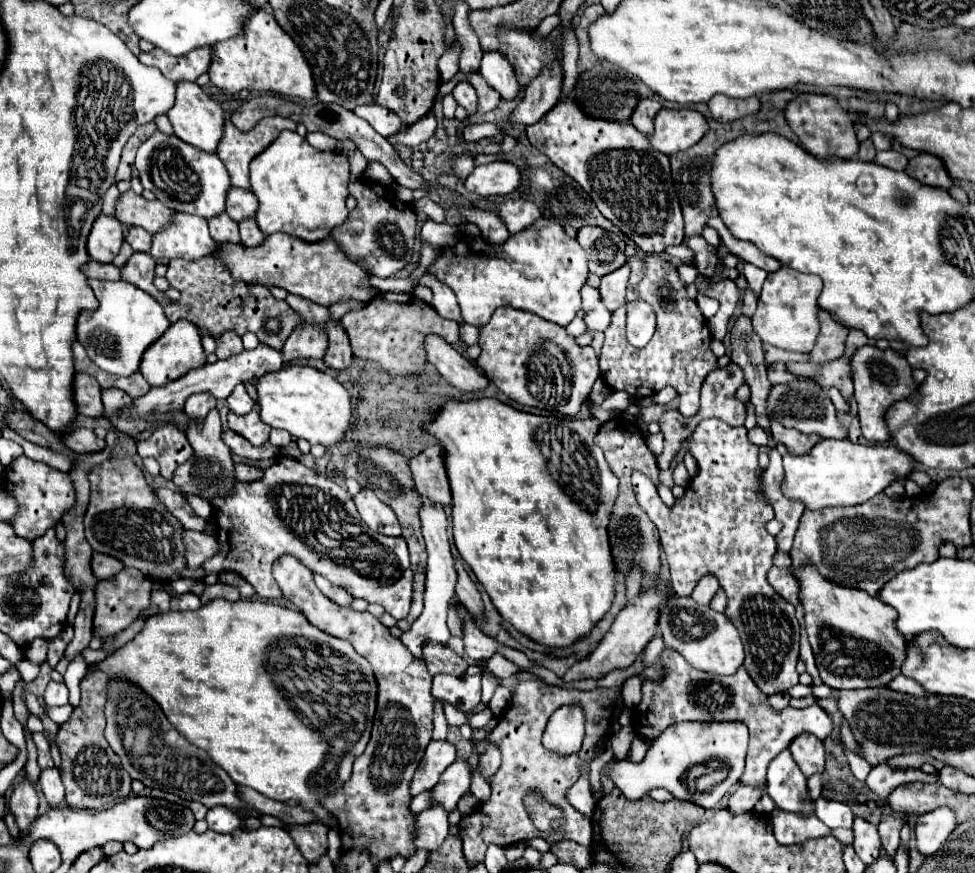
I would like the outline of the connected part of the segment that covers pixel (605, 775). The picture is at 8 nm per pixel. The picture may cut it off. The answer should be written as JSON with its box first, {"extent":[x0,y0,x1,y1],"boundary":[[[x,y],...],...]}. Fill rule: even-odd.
{"extent":[593,759,619,801],"boundary":[[[611,759],[609,763],[603,765],[603,769],[601,769],[601,789],[593,795],[593,801],[601,799],[603,795],[607,795],[607,793],[611,793],[611,791],[615,789],[615,785],[613,785],[613,781],[611,781],[611,777],[609,777],[609,771],[613,769],[613,765],[615,765],[617,761],[619,761],[619,759]]]}

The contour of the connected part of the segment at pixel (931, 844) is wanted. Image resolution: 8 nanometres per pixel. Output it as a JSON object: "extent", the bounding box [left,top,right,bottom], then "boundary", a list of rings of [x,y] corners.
{"extent":[915,807,957,855],"boundary":[[[939,807],[935,811],[929,811],[917,819],[915,833],[917,833],[917,849],[925,855],[933,855],[941,849],[947,835],[955,829],[957,819],[953,809]]]}

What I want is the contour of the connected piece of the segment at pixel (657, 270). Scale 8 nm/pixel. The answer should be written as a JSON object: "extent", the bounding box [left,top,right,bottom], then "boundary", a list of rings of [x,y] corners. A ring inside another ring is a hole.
{"extent":[599,255,717,417],"boundary":[[[633,255],[627,257],[631,269],[627,285],[627,301],[647,301],[657,315],[657,329],[643,349],[633,349],[626,337],[626,308],[613,311],[611,325],[605,329],[605,341],[599,355],[601,375],[615,391],[627,391],[635,401],[655,395],[659,389],[671,385],[681,397],[679,411],[693,417],[699,409],[699,391],[705,375],[717,367],[717,357],[711,353],[711,333],[697,301],[689,299],[687,283],[681,281],[677,267],[661,255]]]}

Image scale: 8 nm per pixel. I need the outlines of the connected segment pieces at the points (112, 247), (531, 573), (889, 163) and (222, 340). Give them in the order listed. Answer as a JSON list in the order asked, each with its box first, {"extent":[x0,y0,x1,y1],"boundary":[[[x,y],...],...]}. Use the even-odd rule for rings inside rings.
[{"extent":[87,215,123,263],"boundary":[[[99,215],[87,239],[87,253],[99,263],[111,263],[123,243],[123,229],[115,215]]]},{"extent":[423,397,617,647],"boundary":[[[481,397],[481,399],[471,399],[471,401],[445,399],[437,411],[433,411],[431,407],[425,407],[425,413],[429,419],[423,425],[423,429],[429,435],[433,435],[435,439],[439,439],[439,443],[443,445],[443,463],[445,463],[445,471],[447,471],[449,487],[451,487],[451,495],[453,495],[451,505],[453,505],[455,547],[461,553],[461,557],[465,559],[465,563],[473,569],[479,583],[489,593],[489,597],[491,597],[493,605],[497,607],[497,611],[501,613],[501,617],[507,623],[511,623],[517,631],[525,633],[527,637],[531,637],[543,645],[549,645],[549,647],[567,647],[573,641],[587,635],[593,629],[593,625],[609,611],[613,597],[615,597],[615,567],[613,567],[611,547],[609,547],[609,539],[607,539],[607,523],[609,523],[611,507],[617,497],[617,477],[609,469],[609,465],[603,457],[603,451],[593,443],[597,429],[599,429],[599,421],[597,419],[567,419],[567,417],[533,415],[533,413],[513,409],[511,405],[505,405],[493,397]],[[593,483],[595,483],[595,491],[597,491],[595,503],[587,501],[589,499],[587,495],[591,495],[591,493],[587,493],[589,491],[587,485],[593,487]]]},{"extent":[875,149,907,171],"boundary":[[[887,149],[887,151],[877,151],[875,163],[885,165],[885,167],[895,169],[895,171],[903,171],[907,165],[907,157],[895,149]]]},{"extent":[215,331,243,359],"boundary":[[[225,331],[223,335],[219,335],[219,337],[215,339],[215,343],[217,343],[215,353],[217,353],[219,359],[227,359],[227,357],[243,351],[241,337],[239,337],[237,333],[233,333],[233,331]]]}]

